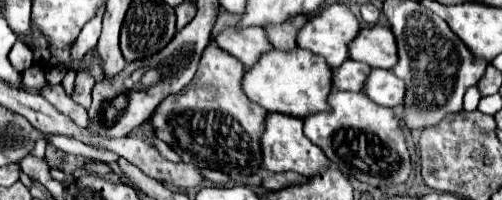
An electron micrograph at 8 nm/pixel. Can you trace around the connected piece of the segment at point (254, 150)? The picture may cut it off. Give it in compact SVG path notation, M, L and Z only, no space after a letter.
M210 42L198 68L202 72L196 80L196 88L190 88L178 96L168 96L154 112L152 120L156 122L156 136L170 144L170 148L174 148L184 162L192 162L198 168L220 170L230 176L252 176L260 172L260 138L268 112L262 106L250 102L244 94L244 64Z

